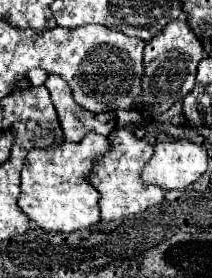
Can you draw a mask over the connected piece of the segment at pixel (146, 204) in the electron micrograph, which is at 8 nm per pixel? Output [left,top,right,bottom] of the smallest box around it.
[89,130,165,222]

